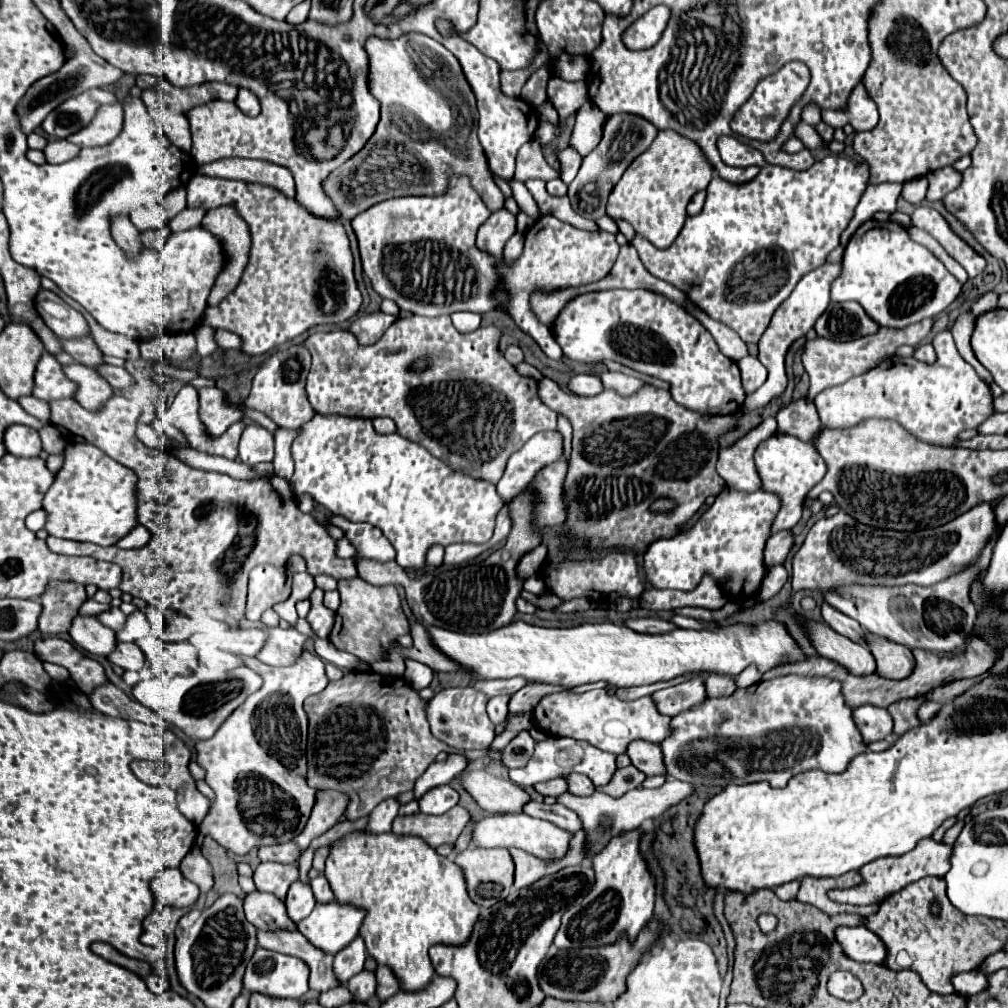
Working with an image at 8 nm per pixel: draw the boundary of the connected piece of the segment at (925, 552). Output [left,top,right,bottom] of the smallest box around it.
[792,503,996,591]

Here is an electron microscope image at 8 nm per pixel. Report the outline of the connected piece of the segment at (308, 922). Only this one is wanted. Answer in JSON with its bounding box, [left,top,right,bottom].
[296,901,362,955]

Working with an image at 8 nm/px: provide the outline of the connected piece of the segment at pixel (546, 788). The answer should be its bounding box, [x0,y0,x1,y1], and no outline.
[534,777,566,797]

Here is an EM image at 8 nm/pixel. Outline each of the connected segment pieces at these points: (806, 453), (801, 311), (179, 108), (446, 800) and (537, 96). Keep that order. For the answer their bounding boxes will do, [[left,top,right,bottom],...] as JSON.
[[754,433,826,533],[746,263,842,409],[142,79,238,151],[420,785,458,815],[520,63,550,105]]

